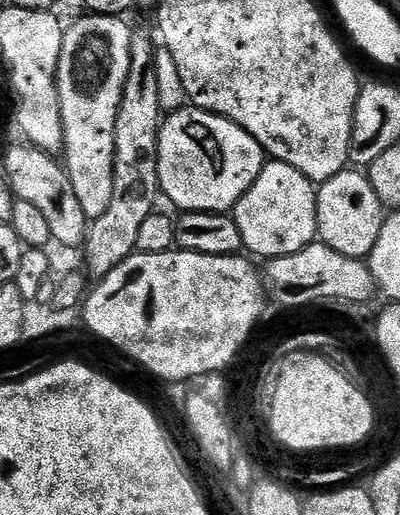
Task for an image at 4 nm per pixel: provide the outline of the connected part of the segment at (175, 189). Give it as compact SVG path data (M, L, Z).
M185 105L180 111L171 112L161 122L160 140L156 150L158 157L159 190L181 212L210 211L228 213L235 208L236 202L254 185L254 181L262 173L266 162L266 153L246 129L234 125L228 119L209 111L201 111L199 107Z

